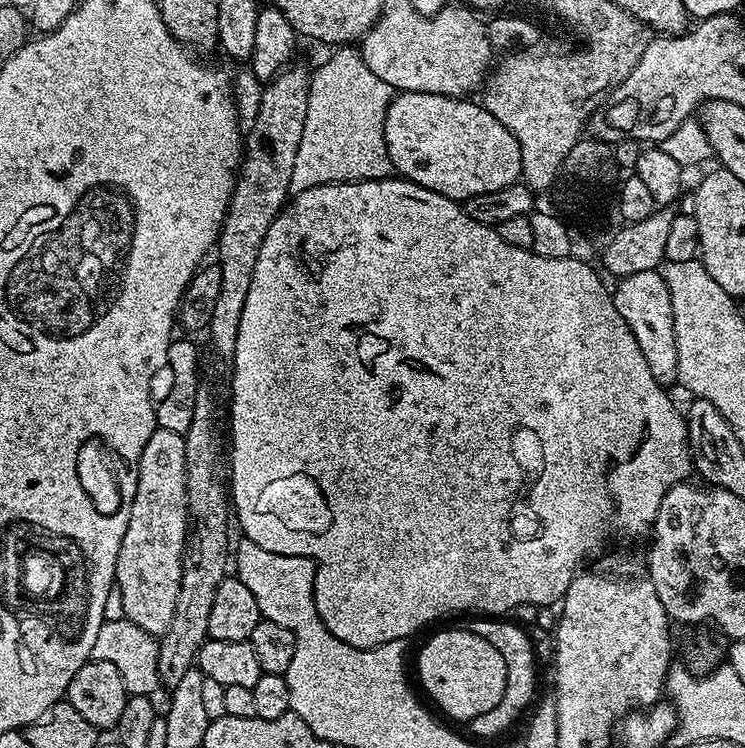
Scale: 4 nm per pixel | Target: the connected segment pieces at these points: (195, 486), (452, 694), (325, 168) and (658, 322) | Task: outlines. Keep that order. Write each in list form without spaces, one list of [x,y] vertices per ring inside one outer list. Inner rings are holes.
[[[202,386],[198,398],[194,398],[194,419],[190,421],[190,430],[183,434],[186,446],[186,510],[188,511],[188,529],[184,539],[182,554],[182,582],[178,586],[178,602],[174,602],[174,618],[170,626],[158,637],[158,678],[168,690],[175,690],[182,674],[196,663],[196,655],[204,641],[209,639],[210,609],[214,606],[214,594],[224,577],[230,572],[230,544],[228,548],[228,520],[230,524],[230,492],[226,487],[226,476],[220,473],[220,463],[226,460],[226,444],[220,441],[220,408],[216,405],[216,396]]]
[[[464,626],[434,633],[416,656],[416,672],[425,694],[449,716],[449,721],[467,722],[478,718],[478,714],[486,714],[486,710],[498,706],[502,690],[506,690],[506,662],[502,662],[502,654],[486,638],[478,638]]]
[[[340,46],[317,72],[311,73],[306,102],[306,126],[302,126],[302,142],[294,157],[294,174],[290,174],[290,193],[305,192],[319,184],[352,184],[356,180],[387,180],[393,175],[392,159],[384,141],[384,119],[394,89],[360,57],[352,46]]]
[[[656,270],[634,273],[619,277],[615,284],[612,301],[618,314],[622,314],[626,326],[630,326],[634,342],[638,342],[638,347],[646,358],[646,366],[650,366],[650,374],[654,374],[659,384],[671,385],[676,380],[678,342],[674,338],[674,306],[670,302],[670,290],[663,275]]]

